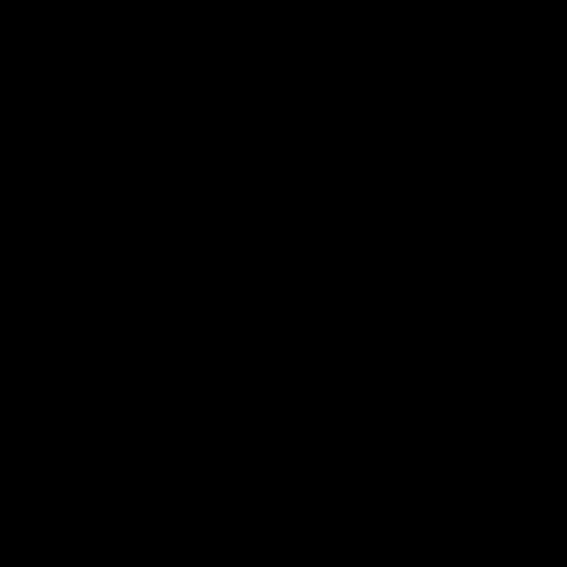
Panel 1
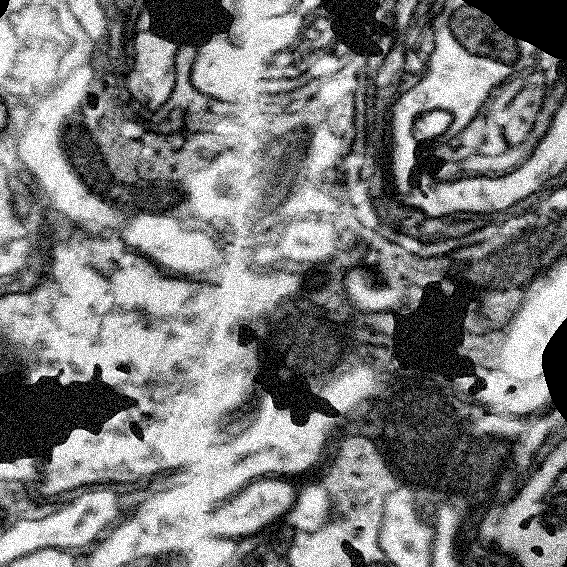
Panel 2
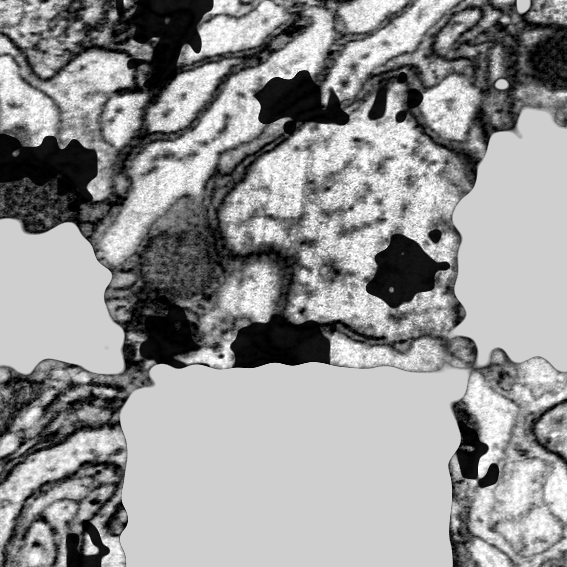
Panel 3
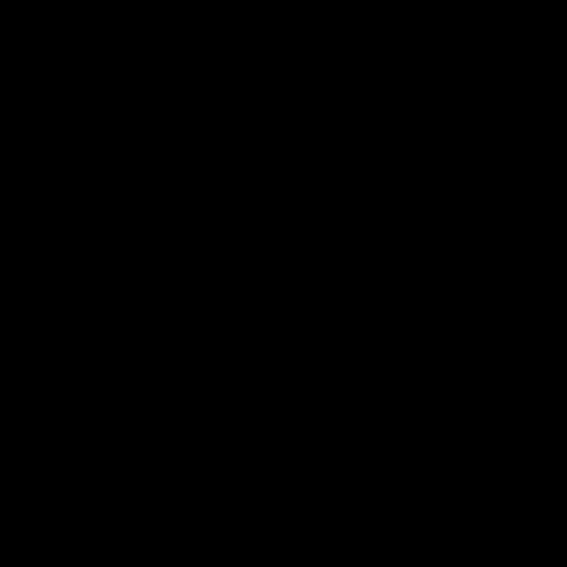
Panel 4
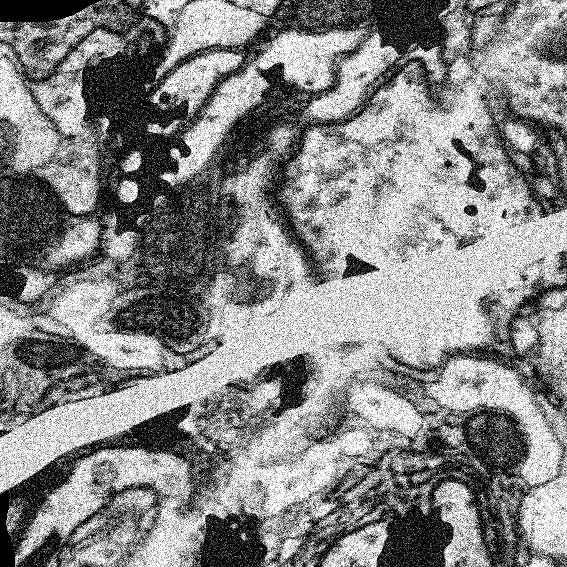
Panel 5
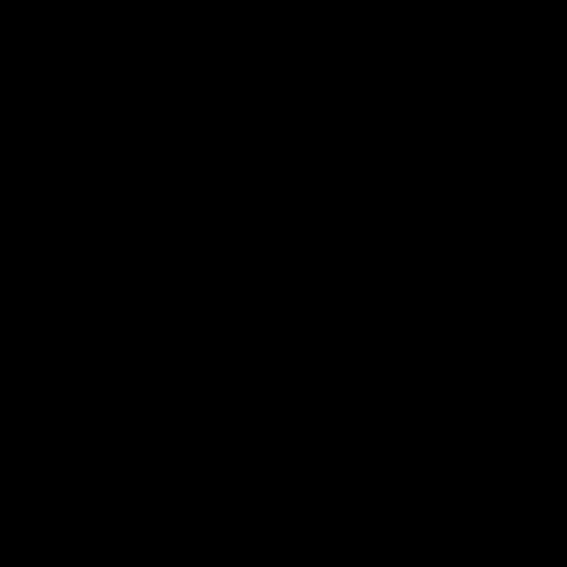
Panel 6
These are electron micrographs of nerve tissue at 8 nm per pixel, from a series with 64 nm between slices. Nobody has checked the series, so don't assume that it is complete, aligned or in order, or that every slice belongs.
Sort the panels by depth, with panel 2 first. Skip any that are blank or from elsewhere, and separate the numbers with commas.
2, 3, 5

